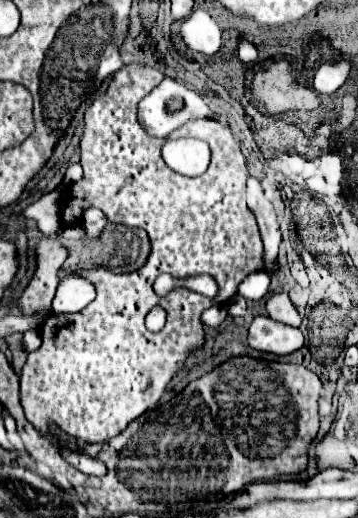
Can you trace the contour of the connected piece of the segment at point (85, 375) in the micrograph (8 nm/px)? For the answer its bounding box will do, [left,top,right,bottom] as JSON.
[18,64,264,442]

